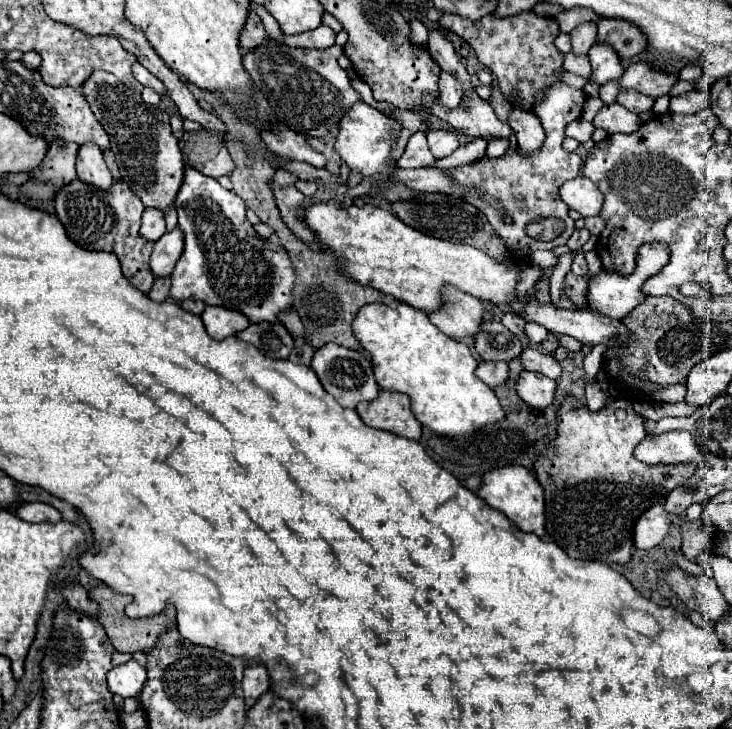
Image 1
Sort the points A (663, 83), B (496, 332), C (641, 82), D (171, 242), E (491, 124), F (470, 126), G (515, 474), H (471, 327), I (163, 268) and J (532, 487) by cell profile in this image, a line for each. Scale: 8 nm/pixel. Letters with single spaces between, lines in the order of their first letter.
A C
B
D I
E F
G J
H

